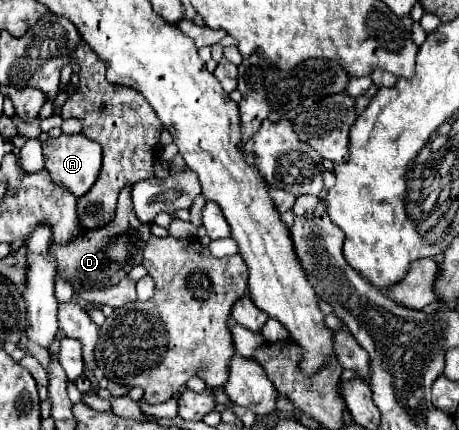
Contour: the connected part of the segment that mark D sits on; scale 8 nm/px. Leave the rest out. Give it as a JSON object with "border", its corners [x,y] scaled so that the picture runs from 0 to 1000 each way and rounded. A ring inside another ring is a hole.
{"border":[[[275,433],[261,447],[253,507],[209,535],[192,535],[183,549],[161,553],[144,572],[113,572],[113,595],[126,605],[122,642],[139,647],[157,660],[161,679],[179,674],[222,674],[235,665],[257,660],[292,619],[309,609],[309,581],[318,572],[318,558],[327,553],[327,530],[305,521],[305,512],[288,493],[288,465],[283,465],[283,433]],[[240,572],[240,581],[235,581]]]}

